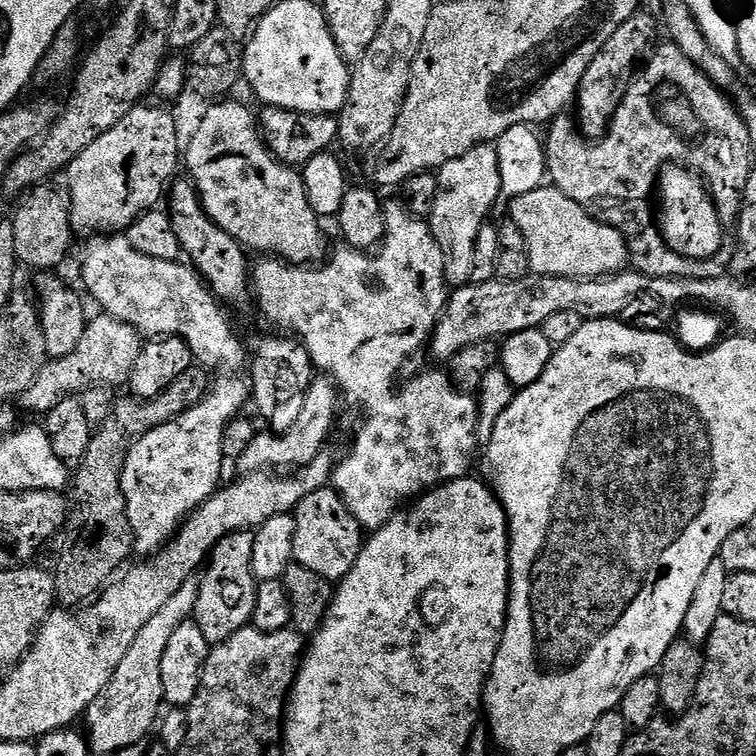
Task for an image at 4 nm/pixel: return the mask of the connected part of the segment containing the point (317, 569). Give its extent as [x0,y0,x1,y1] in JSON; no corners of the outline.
[292,486,365,582]

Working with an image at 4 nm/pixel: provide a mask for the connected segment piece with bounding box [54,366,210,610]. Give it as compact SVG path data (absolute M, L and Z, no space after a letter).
M203 367L187 368L154 398L117 399L106 420L93 431L92 441L75 469L74 483L70 488L74 514L69 515L58 540L60 553L56 556L54 567L56 599L65 609L75 609L75 604L87 605L93 598L99 597L105 585L133 559L132 527L126 514L126 498L122 494L122 470L132 444L150 430L178 418L187 408L200 403L209 387L210 376Z

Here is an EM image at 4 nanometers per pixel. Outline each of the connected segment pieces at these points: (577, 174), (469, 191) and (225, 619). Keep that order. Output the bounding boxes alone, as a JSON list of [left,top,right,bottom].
[[544,42,754,280],[427,144,501,286],[194,530,258,646]]

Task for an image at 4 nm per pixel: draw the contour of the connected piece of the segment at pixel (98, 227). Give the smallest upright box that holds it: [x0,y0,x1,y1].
[66,103,182,233]

